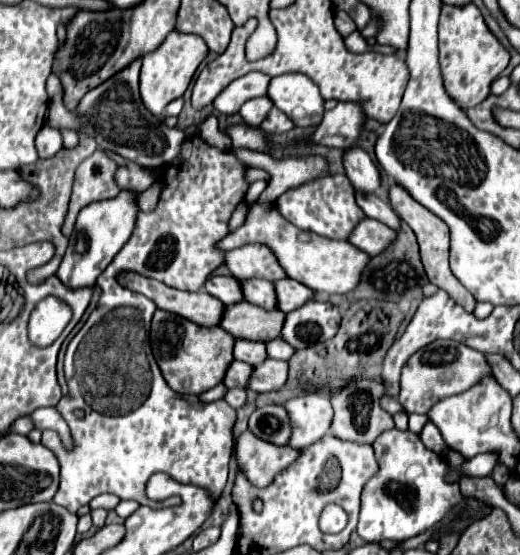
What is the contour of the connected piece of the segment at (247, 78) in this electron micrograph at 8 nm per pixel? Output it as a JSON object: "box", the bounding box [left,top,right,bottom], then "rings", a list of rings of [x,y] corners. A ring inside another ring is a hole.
{"box":[213,71,271,115],"rings":[[[251,71],[249,75],[243,75],[241,79],[235,79],[233,83],[229,83],[229,87],[225,87],[225,91],[221,91],[221,95],[217,95],[217,101],[213,101],[213,107],[227,115],[239,113],[239,107],[247,99],[267,95],[269,79],[271,77],[265,73]]]}

